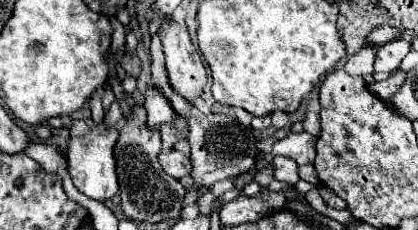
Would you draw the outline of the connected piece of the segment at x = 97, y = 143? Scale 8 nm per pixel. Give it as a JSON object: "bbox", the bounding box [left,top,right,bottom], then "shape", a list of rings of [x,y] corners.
{"bbox":[67,125,119,201],"shape":[[[91,125],[89,133],[83,137],[75,137],[69,141],[67,147],[67,159],[69,159],[69,173],[73,177],[73,185],[87,197],[97,201],[111,199],[119,185],[117,185],[117,173],[115,173],[115,159],[113,159],[113,147],[119,137],[119,131],[109,129],[105,131],[105,125]]]}

